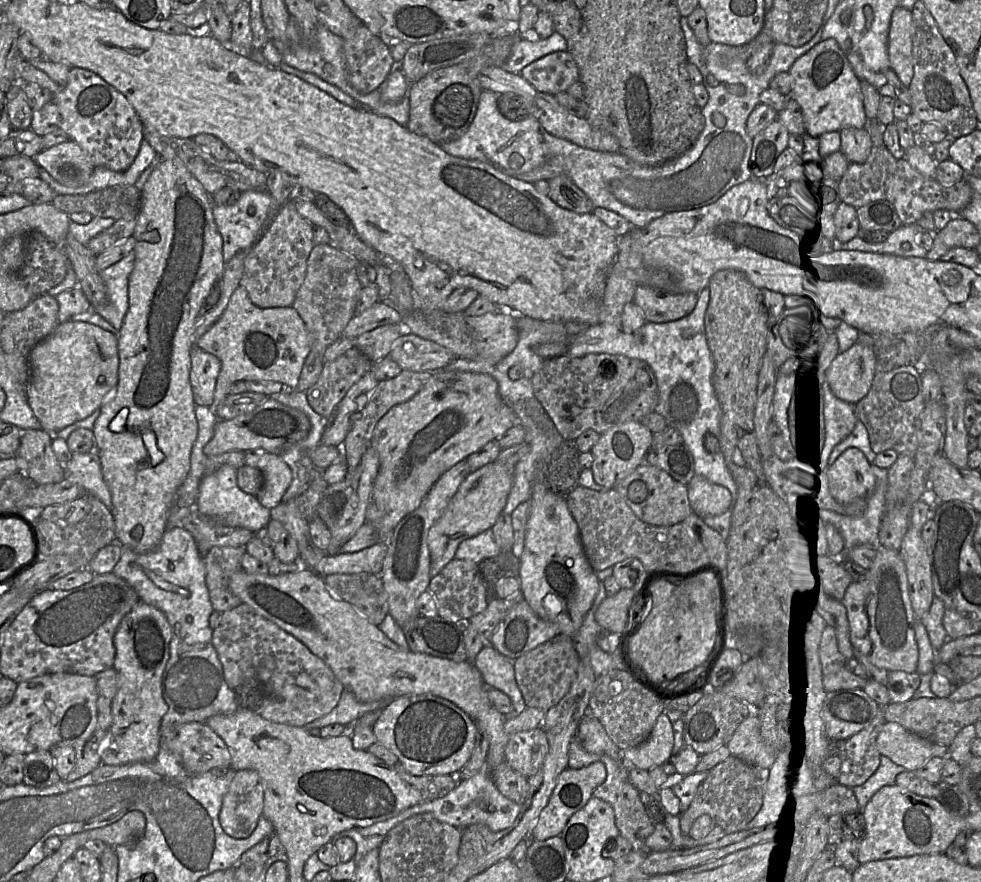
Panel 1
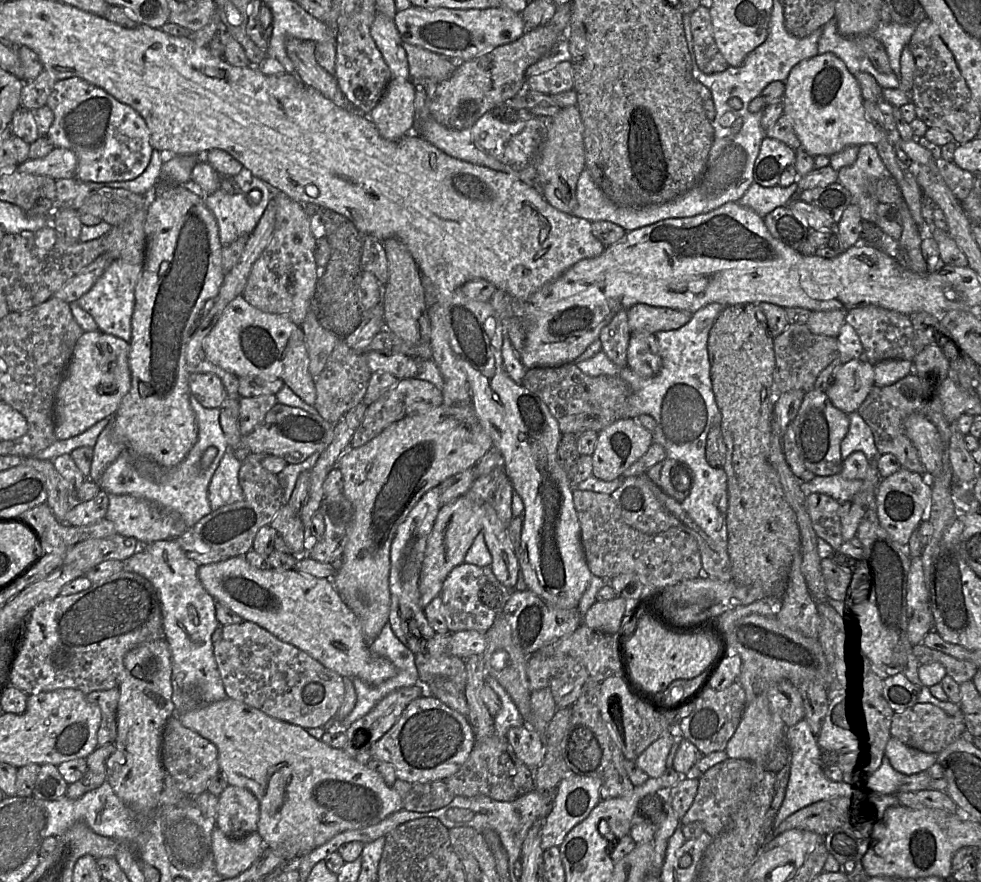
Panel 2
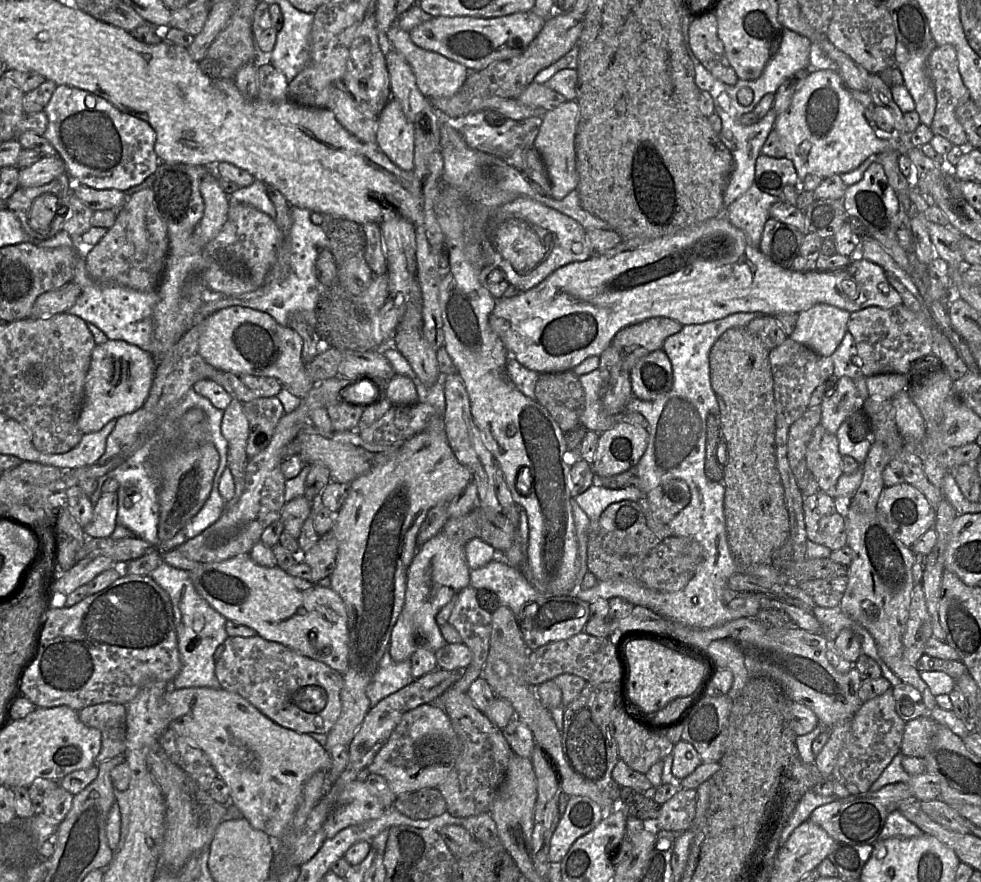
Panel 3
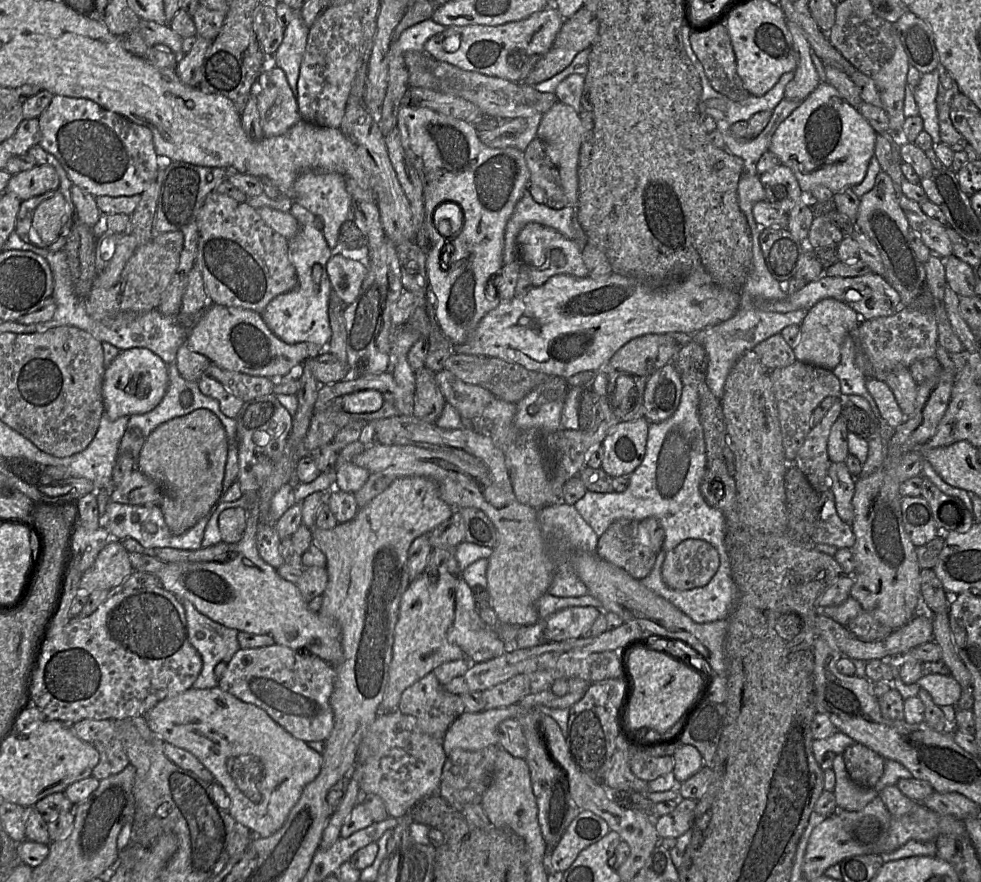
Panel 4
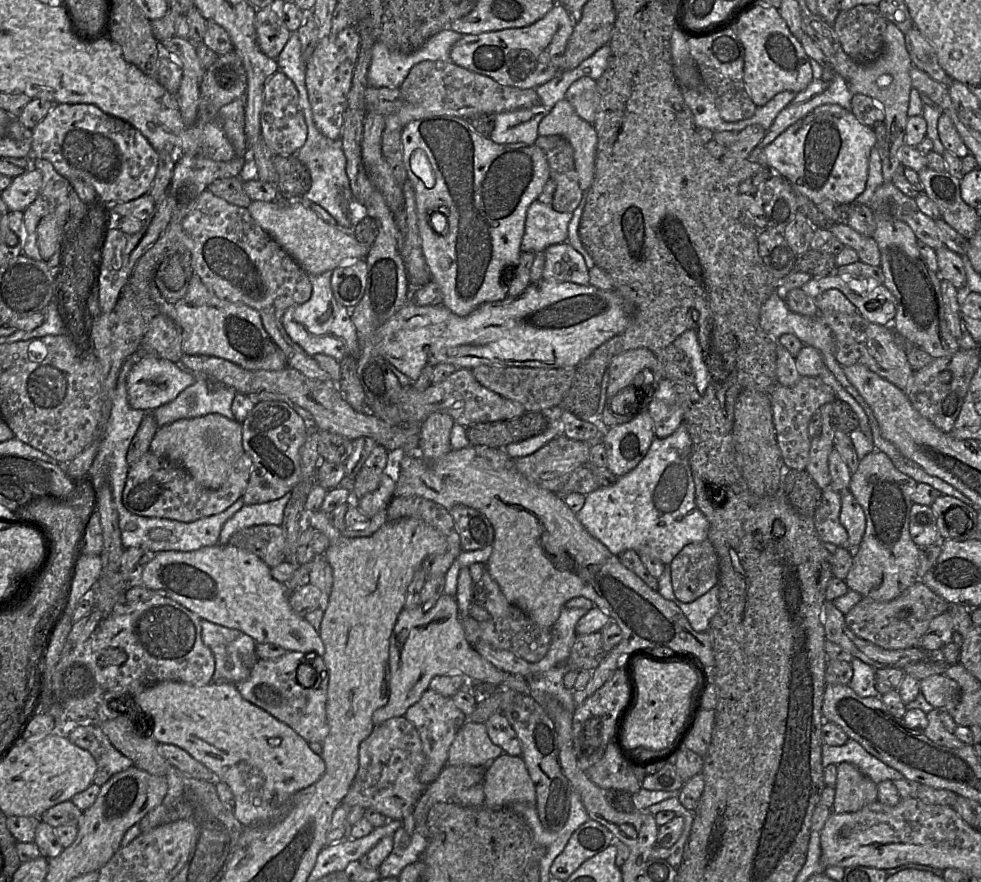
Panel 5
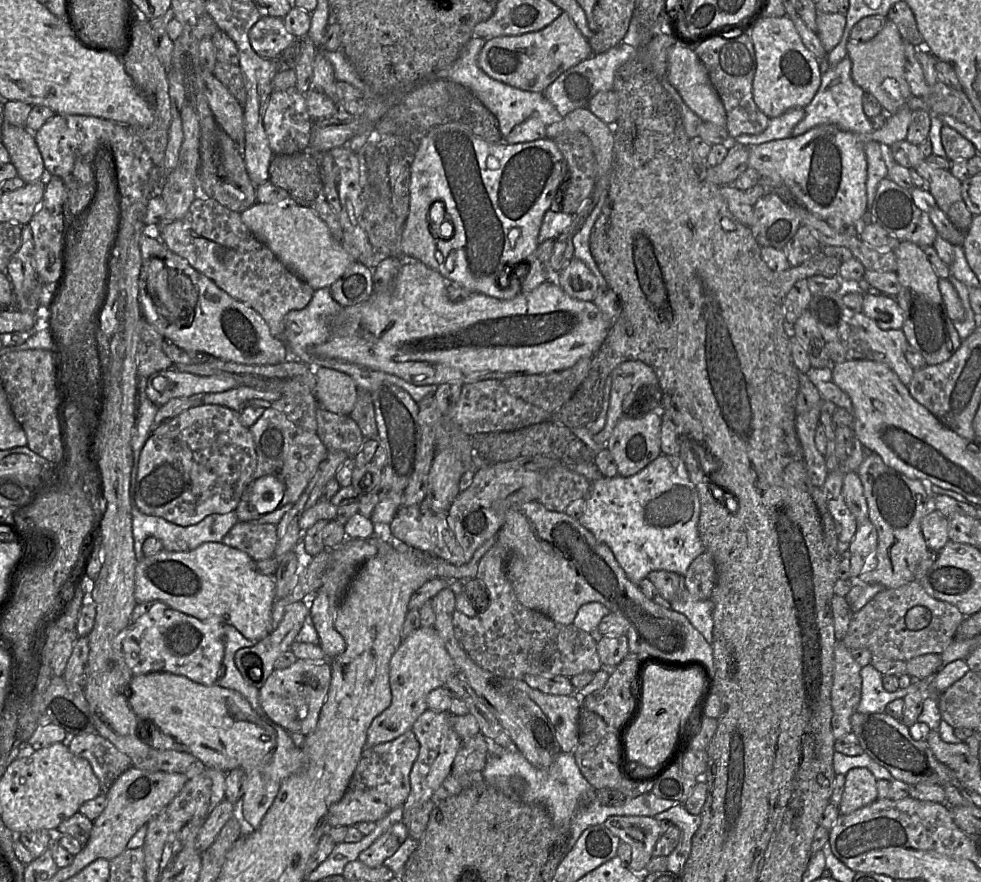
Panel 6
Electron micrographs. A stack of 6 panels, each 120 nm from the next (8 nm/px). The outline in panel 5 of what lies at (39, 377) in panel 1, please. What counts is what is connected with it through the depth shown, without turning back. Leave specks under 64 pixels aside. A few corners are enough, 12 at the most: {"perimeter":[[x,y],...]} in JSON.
{"perimeter":[[155,355],[136,356],[126,377],[133,409],[173,401],[196,374]]}

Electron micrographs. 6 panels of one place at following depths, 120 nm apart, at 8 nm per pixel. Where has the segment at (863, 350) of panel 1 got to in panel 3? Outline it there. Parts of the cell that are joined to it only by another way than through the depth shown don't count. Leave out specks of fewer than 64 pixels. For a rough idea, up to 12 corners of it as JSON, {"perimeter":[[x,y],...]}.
{"perimeter":[[843,376],[820,404],[820,424],[831,434],[856,408],[861,396]]}

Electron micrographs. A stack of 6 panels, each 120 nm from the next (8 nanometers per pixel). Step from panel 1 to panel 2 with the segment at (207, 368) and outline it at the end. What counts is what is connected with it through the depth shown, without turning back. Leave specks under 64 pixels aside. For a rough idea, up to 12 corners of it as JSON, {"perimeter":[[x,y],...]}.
{"perimeter":[[191,374],[191,394],[205,408],[221,408],[228,398],[221,379]]}

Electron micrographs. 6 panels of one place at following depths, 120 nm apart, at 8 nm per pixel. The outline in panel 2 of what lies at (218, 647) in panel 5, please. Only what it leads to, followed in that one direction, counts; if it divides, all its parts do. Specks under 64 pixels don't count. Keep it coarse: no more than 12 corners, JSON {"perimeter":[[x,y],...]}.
{"perimeter":[[177,538],[124,561],[158,593],[176,715],[227,698],[221,624]]}

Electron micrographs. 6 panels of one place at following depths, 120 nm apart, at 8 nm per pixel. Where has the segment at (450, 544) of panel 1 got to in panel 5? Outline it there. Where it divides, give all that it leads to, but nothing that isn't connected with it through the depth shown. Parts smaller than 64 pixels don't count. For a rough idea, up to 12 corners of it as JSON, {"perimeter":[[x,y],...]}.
{"perimeter":[[455,597],[403,608],[390,636],[388,701],[403,716],[433,677],[530,692],[467,642]]}

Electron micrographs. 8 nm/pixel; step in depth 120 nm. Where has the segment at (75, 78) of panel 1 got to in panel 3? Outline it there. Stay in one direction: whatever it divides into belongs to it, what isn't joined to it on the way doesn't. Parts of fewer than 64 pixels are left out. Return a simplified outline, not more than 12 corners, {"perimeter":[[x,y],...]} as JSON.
{"perimeter":[[58,85],[42,136],[73,183],[126,191],[161,162],[149,123]]}

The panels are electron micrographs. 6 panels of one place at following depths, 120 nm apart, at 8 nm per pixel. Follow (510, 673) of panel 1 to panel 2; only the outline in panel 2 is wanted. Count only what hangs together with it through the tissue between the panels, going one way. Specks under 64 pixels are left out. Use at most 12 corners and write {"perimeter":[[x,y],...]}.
{"perimeter":[[490,676],[485,682],[501,701],[493,717],[494,733],[506,737],[525,725],[507,691]]}

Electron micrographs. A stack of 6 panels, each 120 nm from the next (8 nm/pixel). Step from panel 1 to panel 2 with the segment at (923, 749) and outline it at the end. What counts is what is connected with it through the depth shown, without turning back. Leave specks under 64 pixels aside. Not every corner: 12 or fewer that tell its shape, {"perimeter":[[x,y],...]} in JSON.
{"perimeter":[[893,736],[886,757],[904,775],[925,771],[936,754],[911,748]]}

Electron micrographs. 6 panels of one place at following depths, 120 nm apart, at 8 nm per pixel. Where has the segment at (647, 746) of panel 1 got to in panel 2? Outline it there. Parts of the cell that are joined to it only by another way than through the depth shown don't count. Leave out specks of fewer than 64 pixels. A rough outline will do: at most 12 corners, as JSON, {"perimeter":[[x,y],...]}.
{"perimeter":[[670,732],[653,742],[634,762],[660,778],[673,745]]}

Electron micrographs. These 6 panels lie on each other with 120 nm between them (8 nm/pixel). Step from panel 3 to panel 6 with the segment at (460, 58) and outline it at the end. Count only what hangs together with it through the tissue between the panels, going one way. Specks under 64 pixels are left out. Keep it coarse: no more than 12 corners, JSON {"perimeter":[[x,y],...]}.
{"perimeter":[[567,12],[541,30],[486,41],[490,77],[543,92],[592,56]]}

